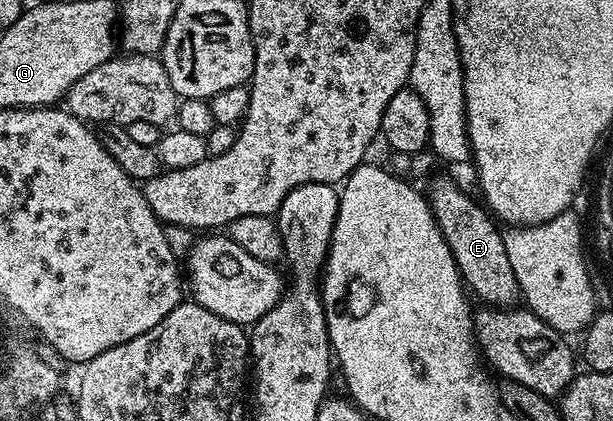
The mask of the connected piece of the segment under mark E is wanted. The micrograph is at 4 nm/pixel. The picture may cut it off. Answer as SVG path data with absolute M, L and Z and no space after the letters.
M452 180L434 181L426 188L426 195L434 218L442 230L442 238L446 238L450 254L454 254L460 279L470 289L471 295L494 308L515 305L520 296L520 287L514 278L514 266L510 266L510 258L506 254L504 232L496 229L497 221L487 207L480 202L475 204Z

